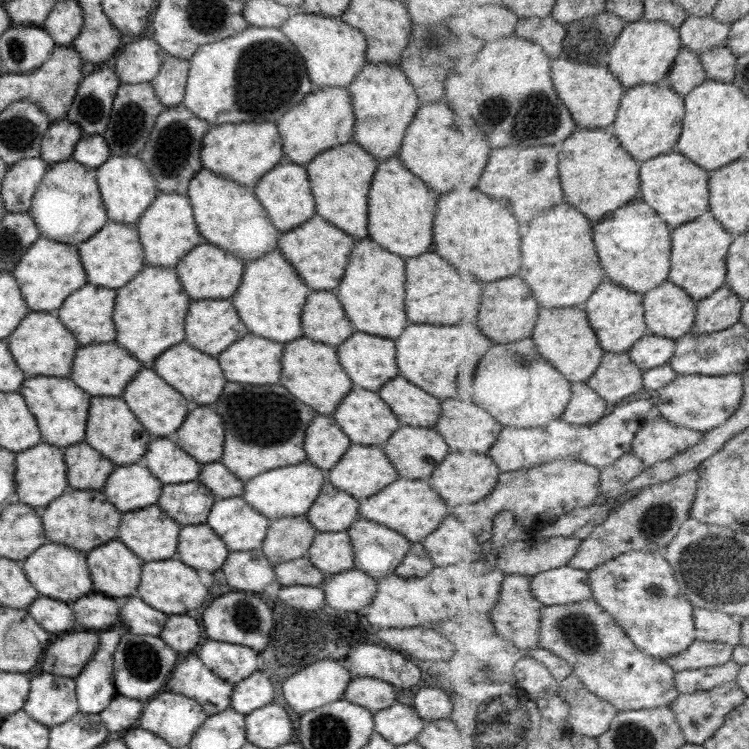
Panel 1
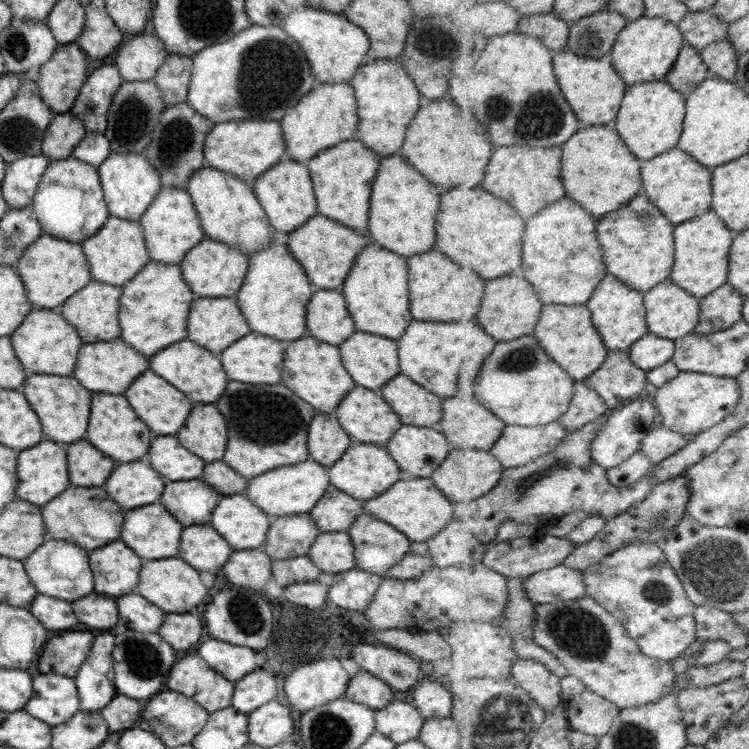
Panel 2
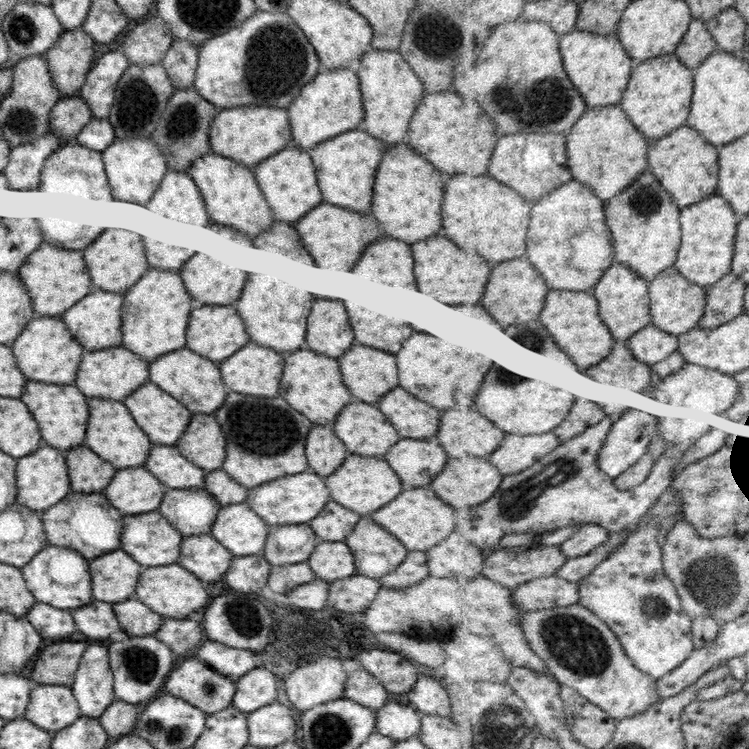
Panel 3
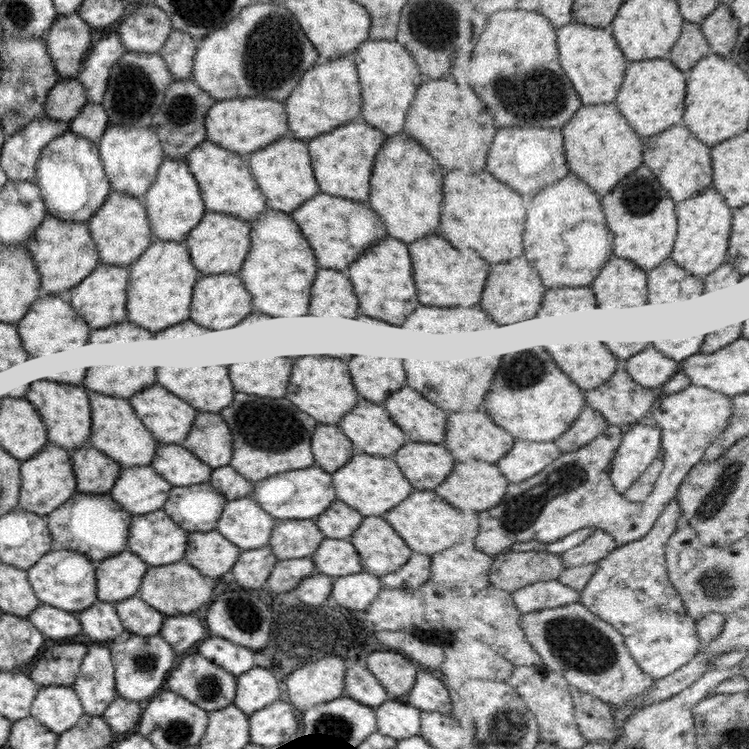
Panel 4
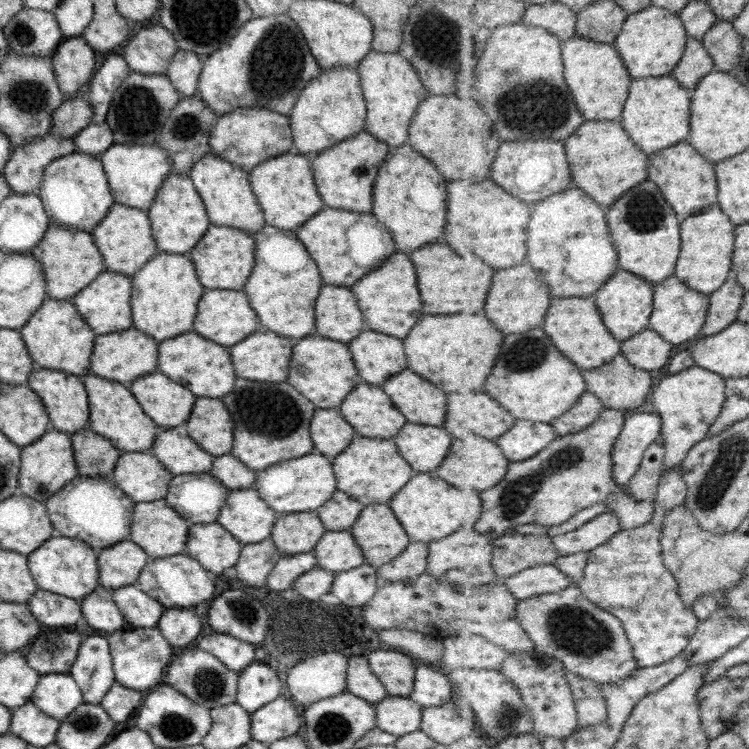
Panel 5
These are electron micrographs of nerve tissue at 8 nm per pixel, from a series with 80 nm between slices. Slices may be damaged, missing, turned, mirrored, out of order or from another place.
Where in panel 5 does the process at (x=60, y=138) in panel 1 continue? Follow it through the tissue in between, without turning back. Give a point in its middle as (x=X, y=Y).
(x=74, y=114)

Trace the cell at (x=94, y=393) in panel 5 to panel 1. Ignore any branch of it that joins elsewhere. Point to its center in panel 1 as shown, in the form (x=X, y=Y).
(x=110, y=429)

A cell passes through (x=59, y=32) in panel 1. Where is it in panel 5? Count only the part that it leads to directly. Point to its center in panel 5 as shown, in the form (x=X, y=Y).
(x=74, y=14)

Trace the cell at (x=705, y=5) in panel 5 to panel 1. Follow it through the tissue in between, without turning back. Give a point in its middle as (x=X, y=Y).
(x=697, y=34)

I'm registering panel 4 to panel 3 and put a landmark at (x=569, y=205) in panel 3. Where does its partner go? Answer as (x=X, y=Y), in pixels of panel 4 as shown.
(x=563, y=205)

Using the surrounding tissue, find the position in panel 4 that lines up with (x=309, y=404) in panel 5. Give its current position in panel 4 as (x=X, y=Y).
(x=311, y=418)

